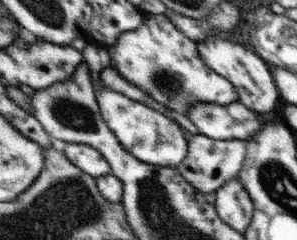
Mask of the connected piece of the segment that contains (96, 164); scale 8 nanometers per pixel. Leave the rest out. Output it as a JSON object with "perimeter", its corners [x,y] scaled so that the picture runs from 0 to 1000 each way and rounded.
{"perimeter":[[[222,596],[219,642],[239,679],[256,683],[286,725],[347,738],[374,717],[360,663],[306,604]]]}

